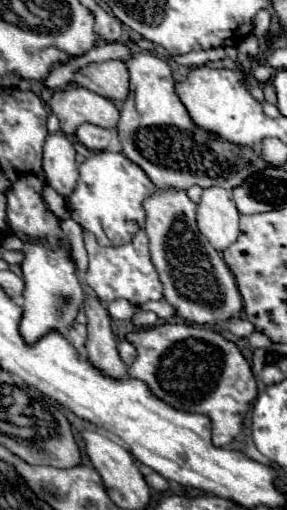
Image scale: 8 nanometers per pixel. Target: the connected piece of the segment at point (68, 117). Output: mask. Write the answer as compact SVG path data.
M77 87L71 91L55 91L51 99L51 111L59 117L61 131L69 137L81 123L91 123L103 129L117 129L121 111L109 99Z

